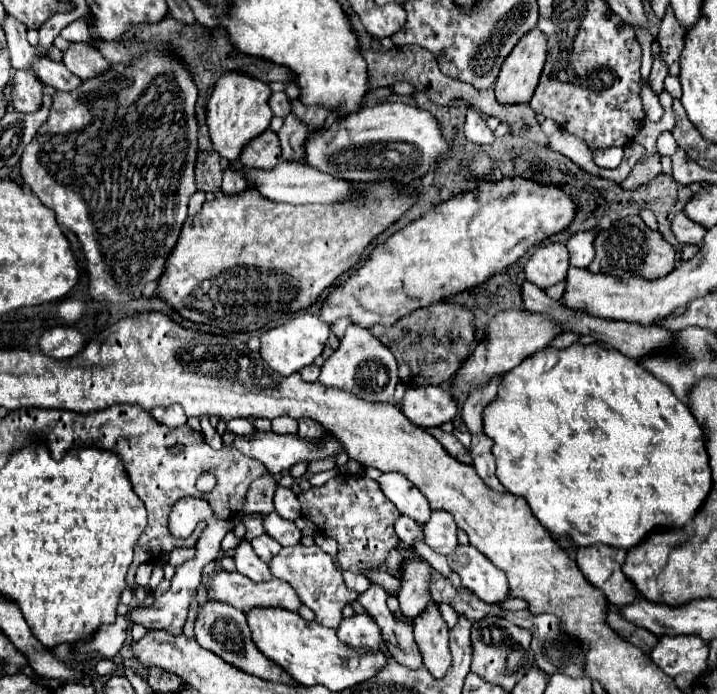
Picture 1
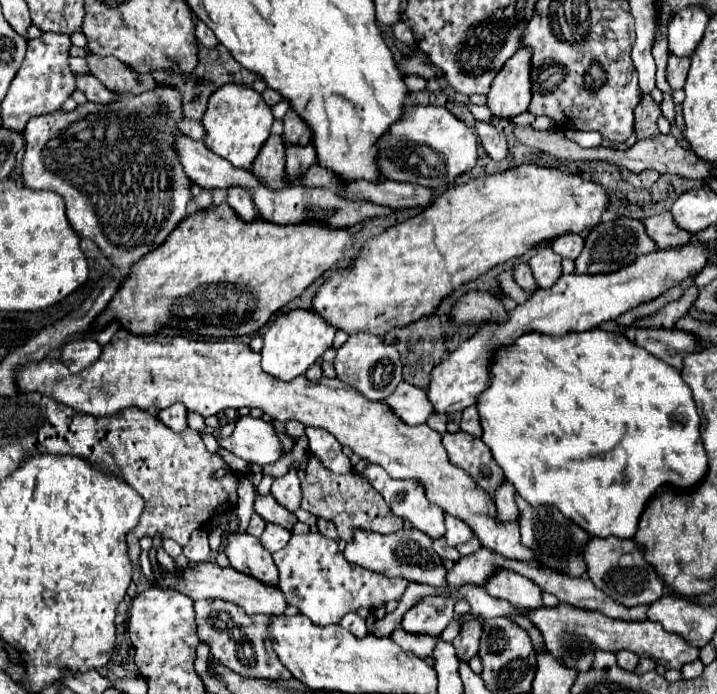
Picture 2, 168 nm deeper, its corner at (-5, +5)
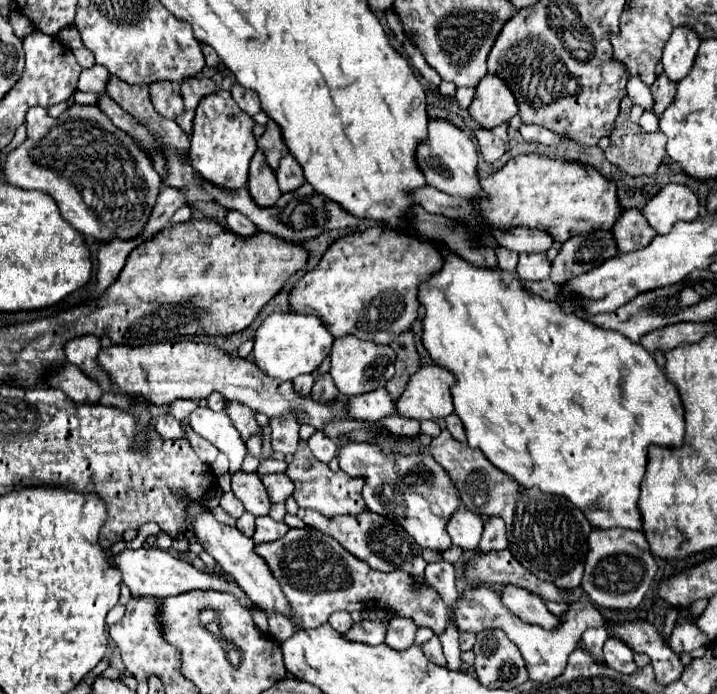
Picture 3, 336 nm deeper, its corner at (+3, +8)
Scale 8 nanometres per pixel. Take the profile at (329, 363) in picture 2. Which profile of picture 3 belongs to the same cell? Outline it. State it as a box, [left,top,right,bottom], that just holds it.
[312,373,340,401]

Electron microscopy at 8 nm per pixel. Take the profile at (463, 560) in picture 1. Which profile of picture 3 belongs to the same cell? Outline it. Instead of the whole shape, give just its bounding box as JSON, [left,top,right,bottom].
[500,585,558,629]

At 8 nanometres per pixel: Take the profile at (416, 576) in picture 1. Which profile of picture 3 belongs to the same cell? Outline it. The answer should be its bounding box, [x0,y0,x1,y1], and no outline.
[386,617,418,649]

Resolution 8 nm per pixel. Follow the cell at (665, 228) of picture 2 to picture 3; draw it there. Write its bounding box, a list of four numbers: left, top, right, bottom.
[612,209,656,253]

